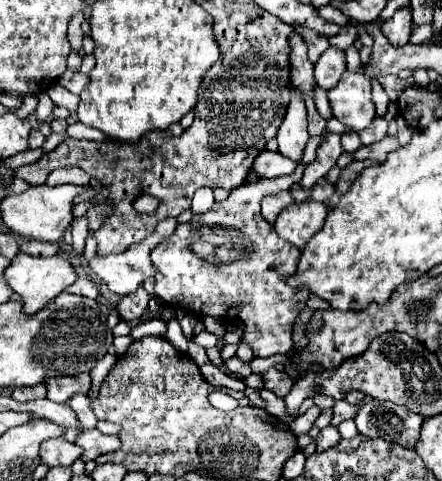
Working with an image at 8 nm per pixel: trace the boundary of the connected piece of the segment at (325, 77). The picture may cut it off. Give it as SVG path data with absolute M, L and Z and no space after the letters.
M328 48L314 66L316 84L324 90L330 90L332 86L336 86L336 82L344 72L346 72L346 56L344 56L344 50L340 48Z

